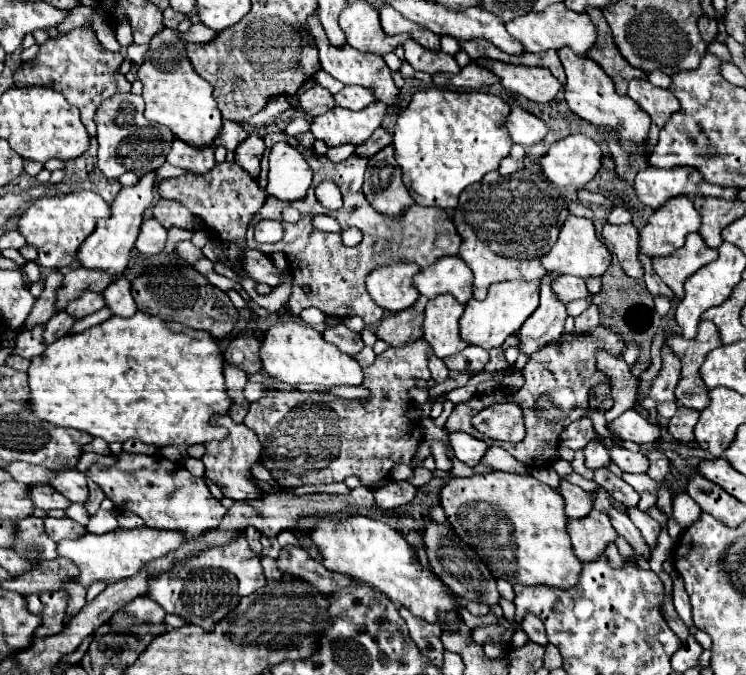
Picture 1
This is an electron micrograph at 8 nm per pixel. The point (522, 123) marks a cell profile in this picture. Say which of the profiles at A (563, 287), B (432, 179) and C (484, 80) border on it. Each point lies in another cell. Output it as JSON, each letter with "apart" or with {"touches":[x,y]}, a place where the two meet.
{"A":"apart","B":{"touches":[507,128]},"C":"apart"}

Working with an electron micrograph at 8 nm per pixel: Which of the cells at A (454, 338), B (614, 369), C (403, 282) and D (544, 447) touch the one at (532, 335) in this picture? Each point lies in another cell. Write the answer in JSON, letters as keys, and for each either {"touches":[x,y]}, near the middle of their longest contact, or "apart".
{"A":"apart","B":"apart","C":"apart","D":{"touches":[539,350]}}

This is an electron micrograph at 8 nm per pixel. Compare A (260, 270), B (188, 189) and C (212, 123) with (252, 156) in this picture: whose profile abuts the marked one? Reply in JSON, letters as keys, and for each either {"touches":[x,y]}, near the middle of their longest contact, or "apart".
{"A":"apart","B":{"touches":[245,169]},"C":"apart"}

